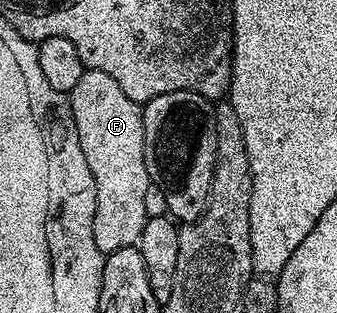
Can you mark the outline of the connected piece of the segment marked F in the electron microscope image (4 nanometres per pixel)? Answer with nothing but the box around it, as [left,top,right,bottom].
[70,69,150,256]

